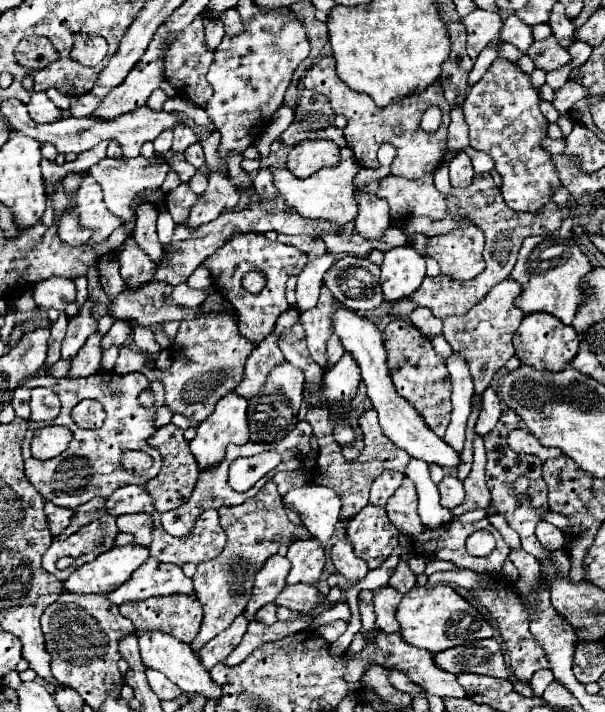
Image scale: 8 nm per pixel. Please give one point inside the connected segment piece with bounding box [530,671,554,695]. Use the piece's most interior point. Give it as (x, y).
(539, 682)

